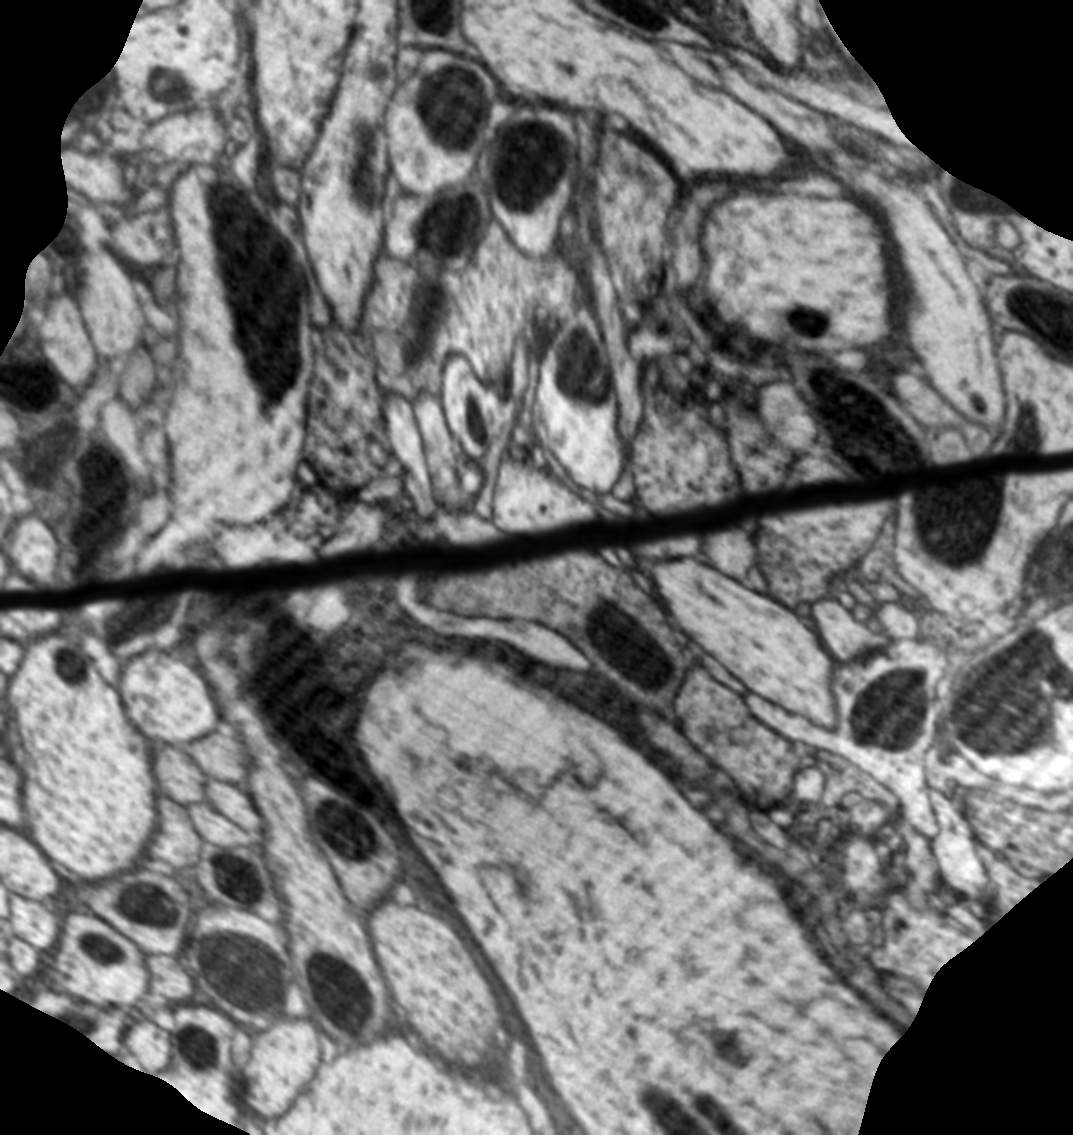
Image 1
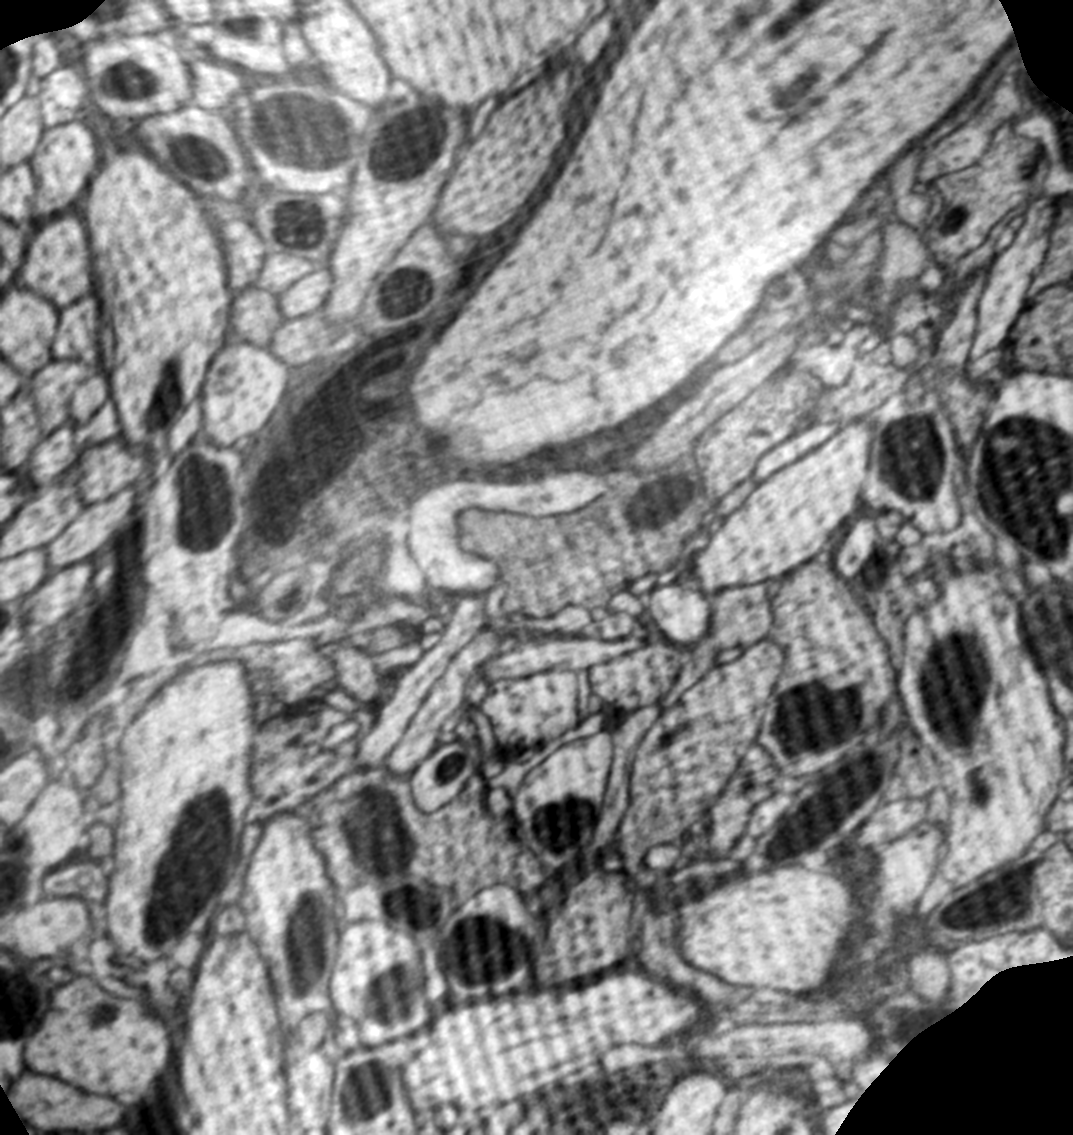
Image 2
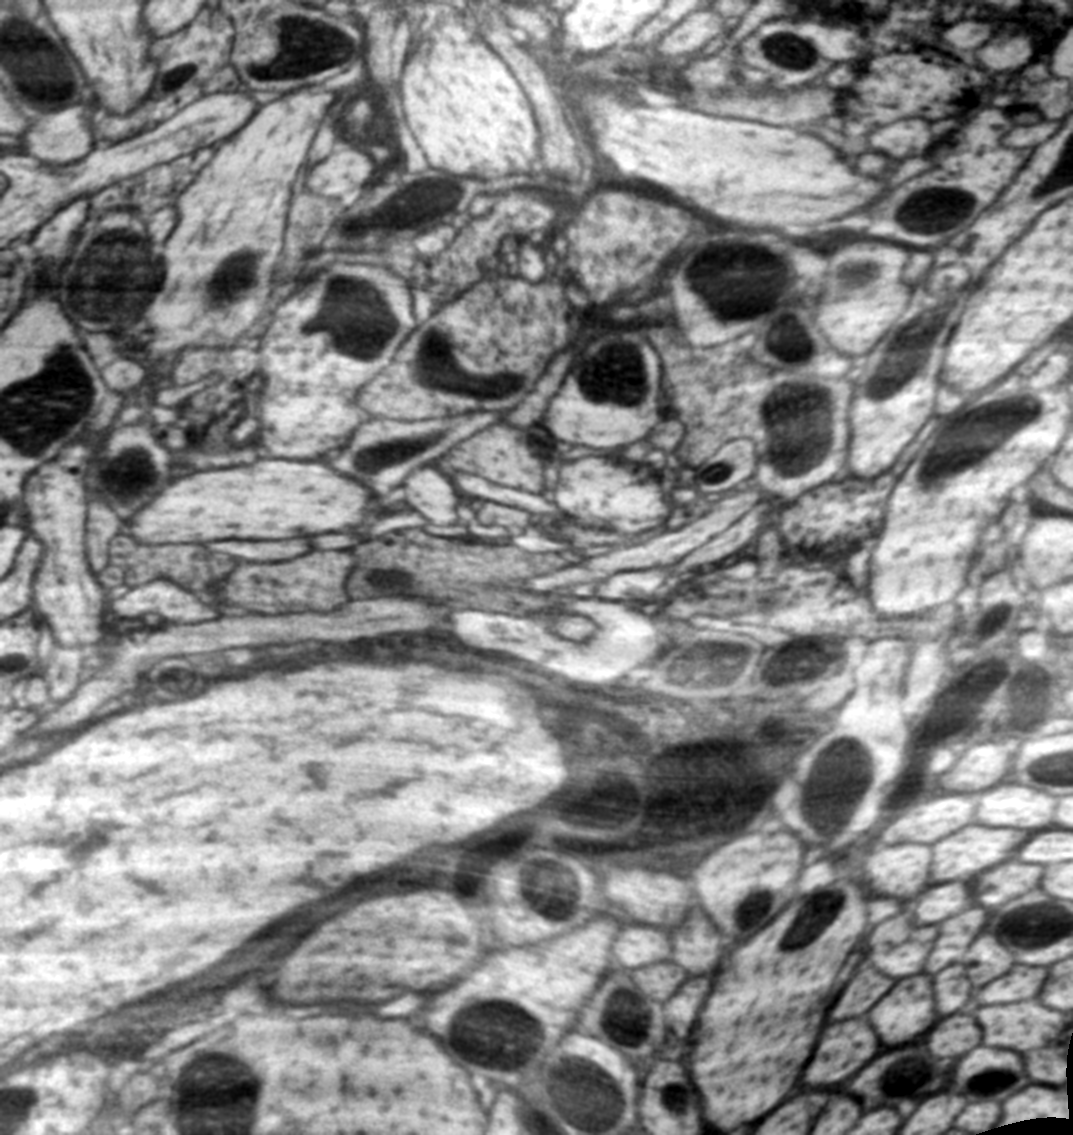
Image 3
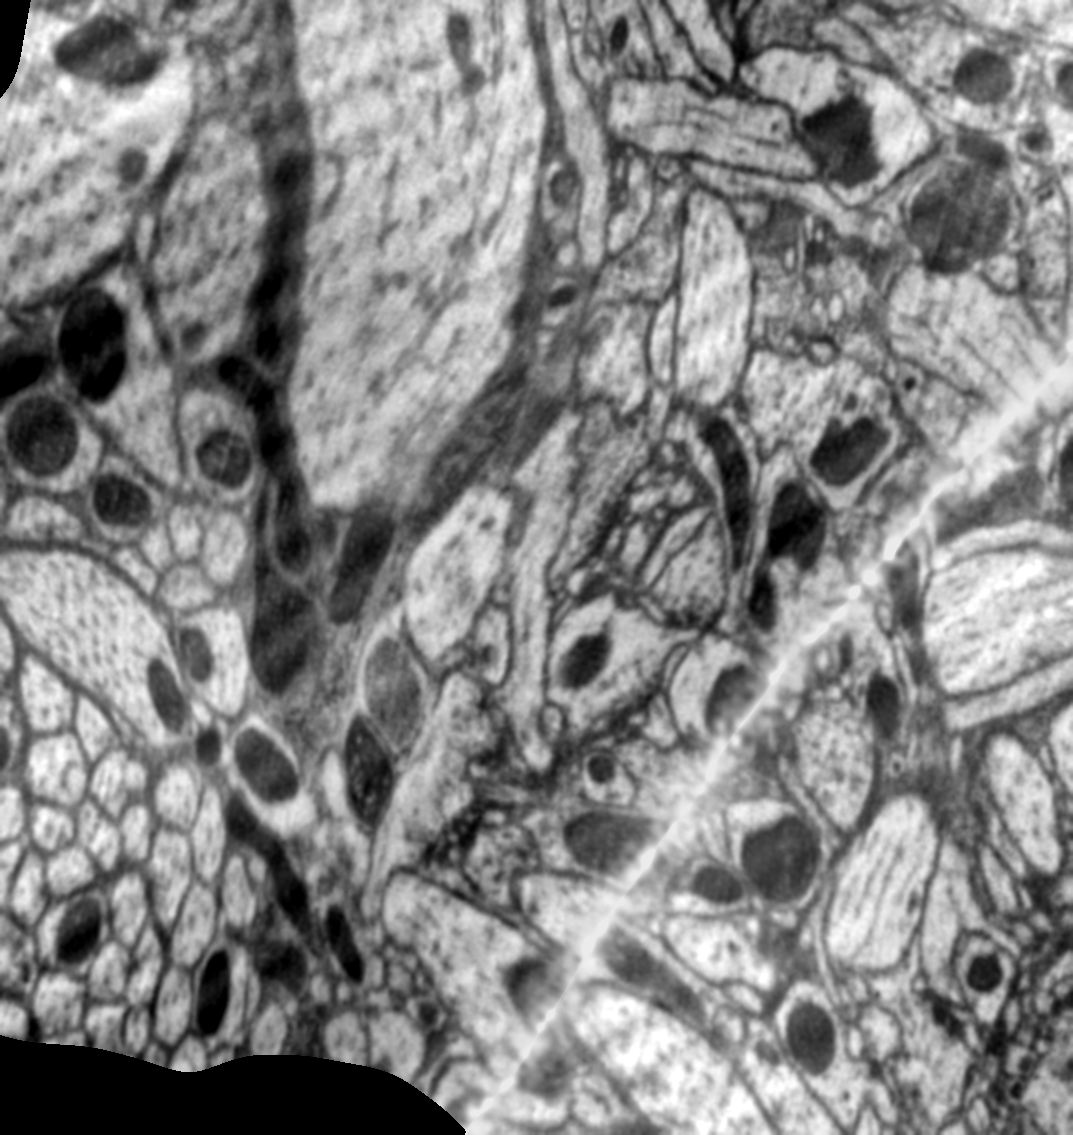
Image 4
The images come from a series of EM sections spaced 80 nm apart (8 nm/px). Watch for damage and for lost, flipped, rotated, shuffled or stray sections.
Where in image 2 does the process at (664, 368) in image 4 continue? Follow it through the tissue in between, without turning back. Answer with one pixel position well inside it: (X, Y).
(787, 452)

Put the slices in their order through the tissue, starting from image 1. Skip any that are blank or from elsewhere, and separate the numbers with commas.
1, 2, 3, 4

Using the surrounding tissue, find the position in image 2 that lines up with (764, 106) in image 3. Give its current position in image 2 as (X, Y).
(539, 1110)

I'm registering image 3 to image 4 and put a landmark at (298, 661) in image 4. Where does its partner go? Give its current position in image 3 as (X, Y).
(720, 772)

